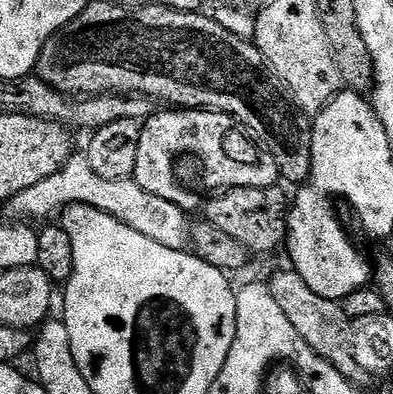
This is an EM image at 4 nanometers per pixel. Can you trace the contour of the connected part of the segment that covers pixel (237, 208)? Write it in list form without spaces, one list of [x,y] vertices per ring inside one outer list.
[[[281,187],[273,188],[227,188],[219,191],[213,197],[214,201],[206,208],[205,219],[209,223],[220,226],[224,234],[236,238],[244,247],[250,249],[251,253],[274,252],[278,247],[285,245],[288,240],[288,196],[281,192]]]

